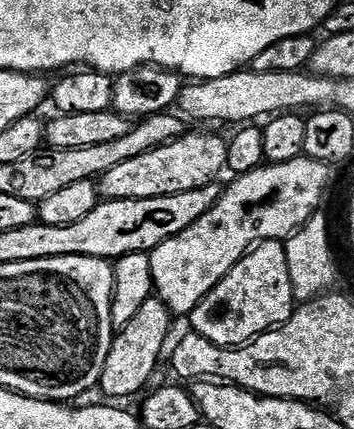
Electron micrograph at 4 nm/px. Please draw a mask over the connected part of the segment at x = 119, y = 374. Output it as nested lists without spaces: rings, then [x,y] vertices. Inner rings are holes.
[[[158,298],[147,300],[145,306],[137,310],[133,322],[129,322],[129,326],[114,333],[109,346],[109,358],[105,358],[105,370],[101,370],[98,391],[101,390],[105,395],[112,396],[115,399],[112,401],[115,402],[123,402],[126,396],[138,397],[148,387],[146,384],[150,382],[159,359],[162,356],[164,359],[165,349],[168,347],[167,335],[171,332],[171,320],[173,321],[173,313]]]

